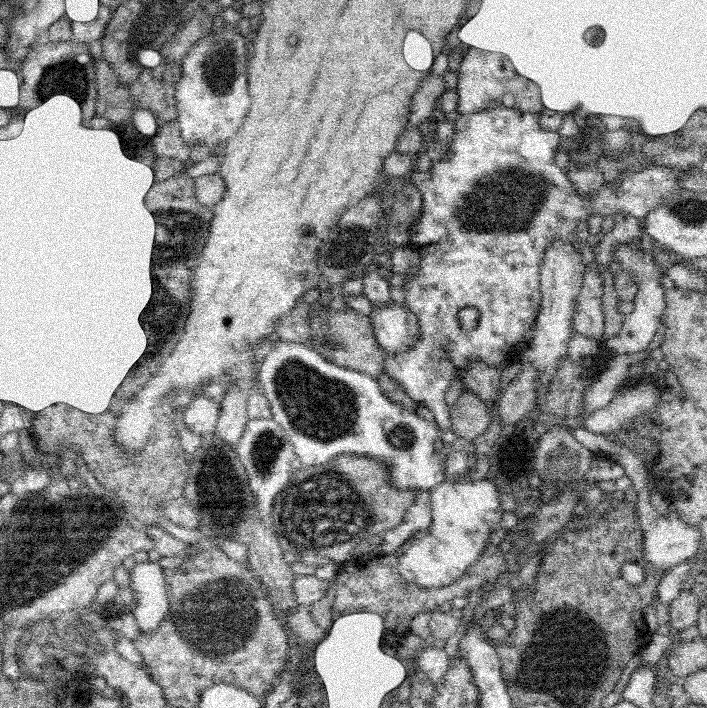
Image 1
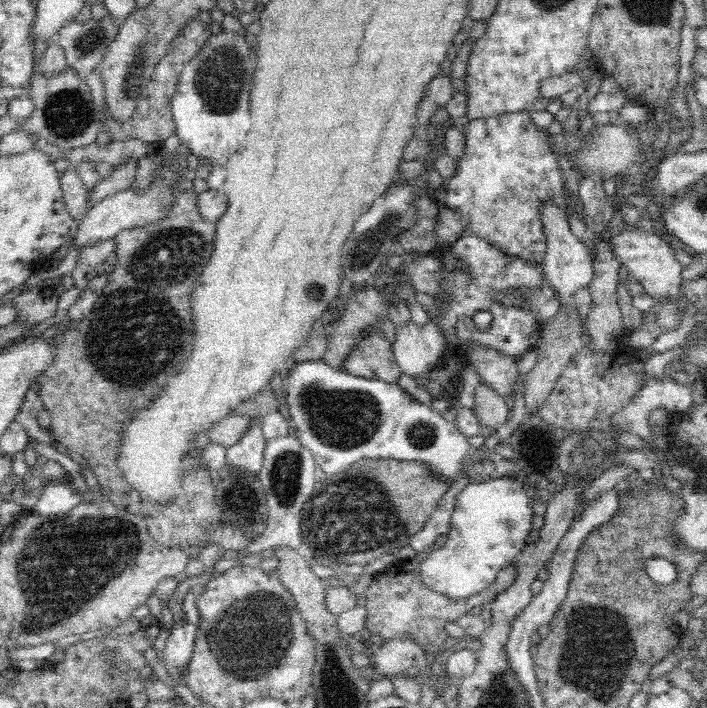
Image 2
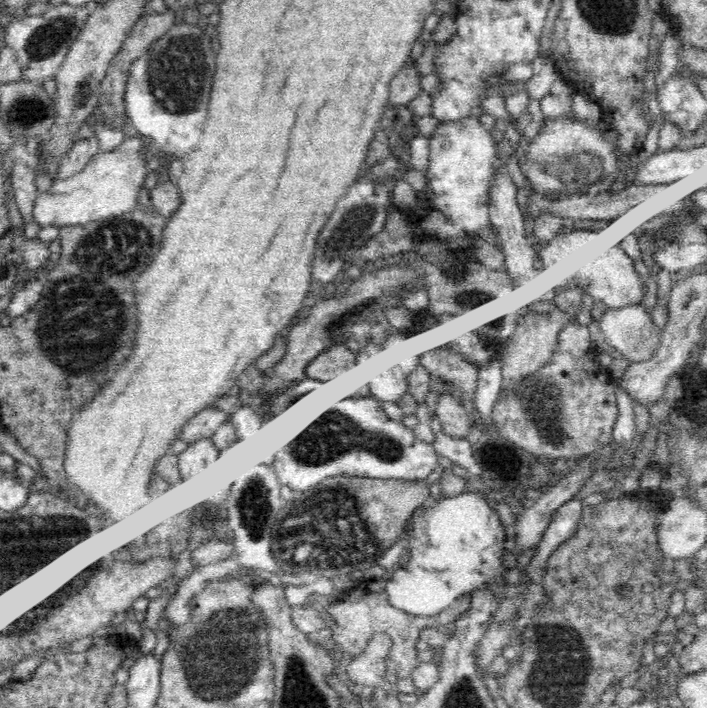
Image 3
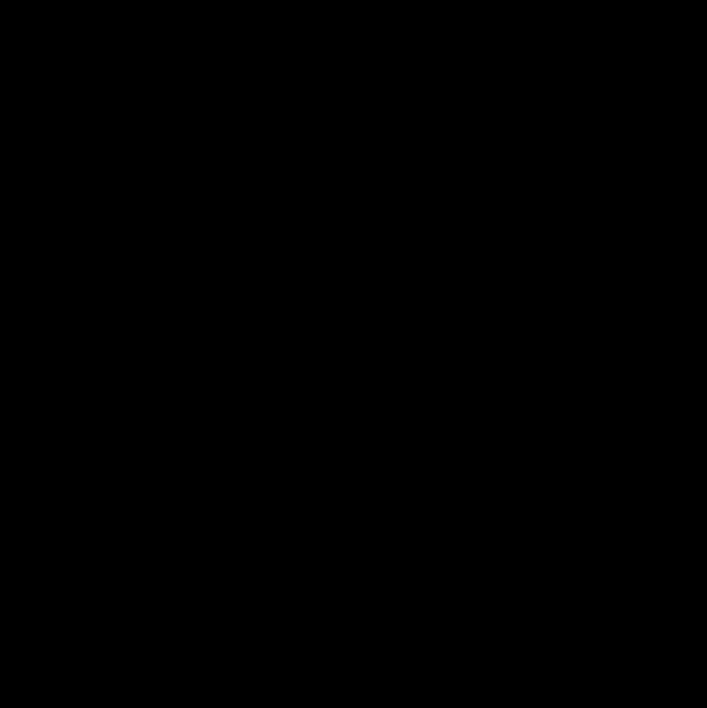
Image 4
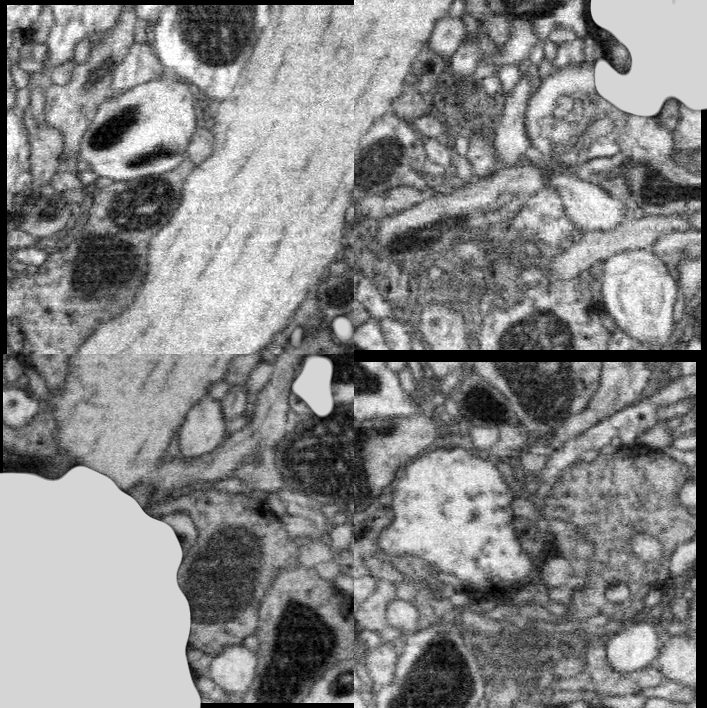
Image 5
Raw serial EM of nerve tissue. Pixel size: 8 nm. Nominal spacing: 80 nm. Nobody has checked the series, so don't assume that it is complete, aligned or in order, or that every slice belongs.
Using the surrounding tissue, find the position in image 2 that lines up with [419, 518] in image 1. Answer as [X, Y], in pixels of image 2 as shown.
[442, 526]

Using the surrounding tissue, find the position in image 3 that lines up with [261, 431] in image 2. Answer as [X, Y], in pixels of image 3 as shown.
[215, 432]

